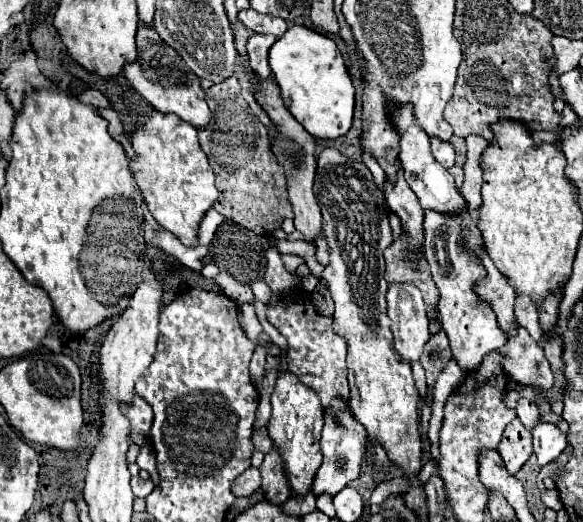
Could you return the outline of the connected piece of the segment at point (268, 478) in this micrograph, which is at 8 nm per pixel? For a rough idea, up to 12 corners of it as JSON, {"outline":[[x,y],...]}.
{"outline":[[277,449],[265,455],[261,489],[281,505],[289,499],[287,477]]}

